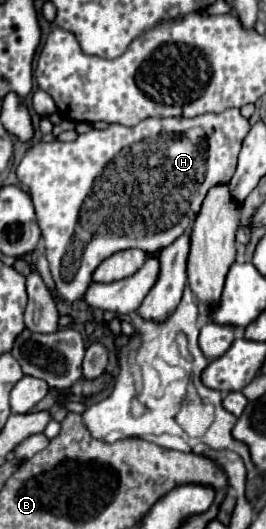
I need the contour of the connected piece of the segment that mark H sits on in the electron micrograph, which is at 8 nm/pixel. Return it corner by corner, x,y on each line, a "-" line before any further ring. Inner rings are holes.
227,109
227,113
203,113
191,119
151,117
135,127
109,125
105,131
91,129
71,143
33,145
17,167
17,177
33,199
55,291
67,303
75,303
87,293
93,271
113,253
137,247
155,255
181,237
199,213
205,193
219,181
229,181
235,173
237,155
249,127
239,109

